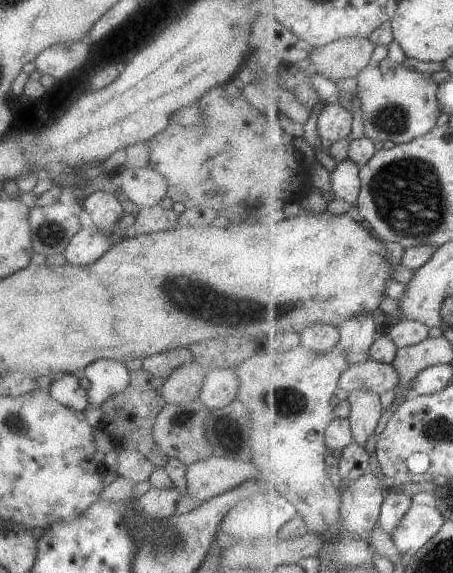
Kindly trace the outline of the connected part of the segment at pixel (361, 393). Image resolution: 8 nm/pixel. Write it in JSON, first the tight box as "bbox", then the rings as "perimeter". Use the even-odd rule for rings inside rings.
{"bbox":[347,388,383,447],"perimeter":[[[367,388],[350,393],[347,400],[352,403],[351,419],[354,429],[355,441],[367,447],[371,435],[375,435],[377,425],[383,417],[383,401],[375,391]]]}

